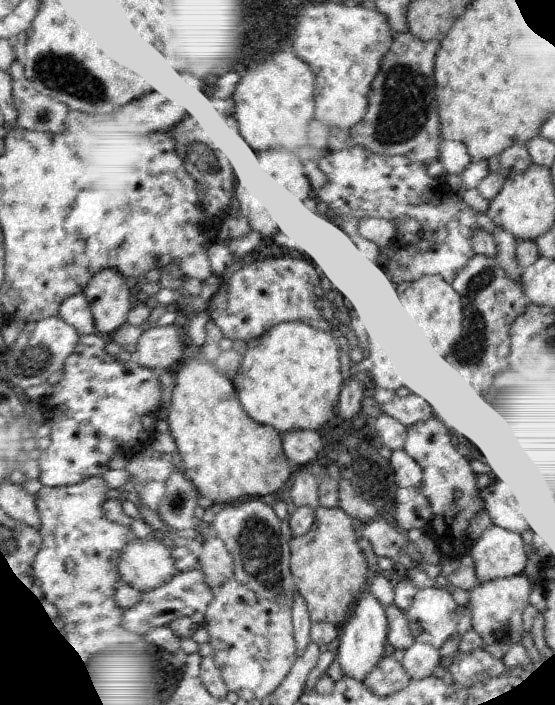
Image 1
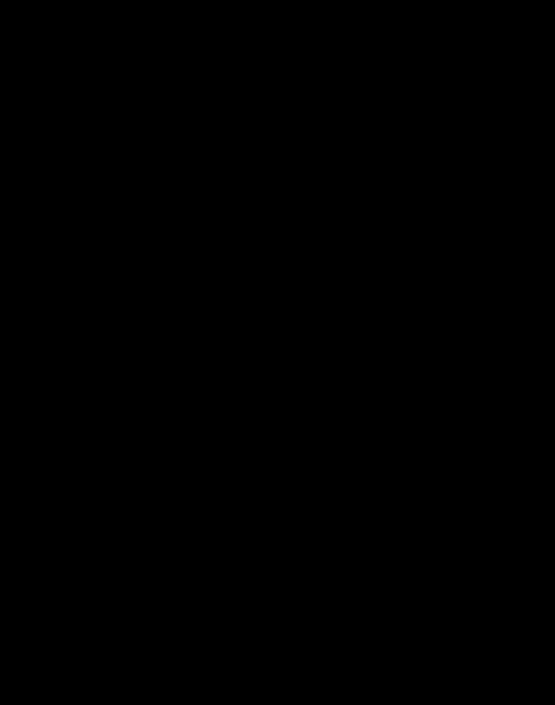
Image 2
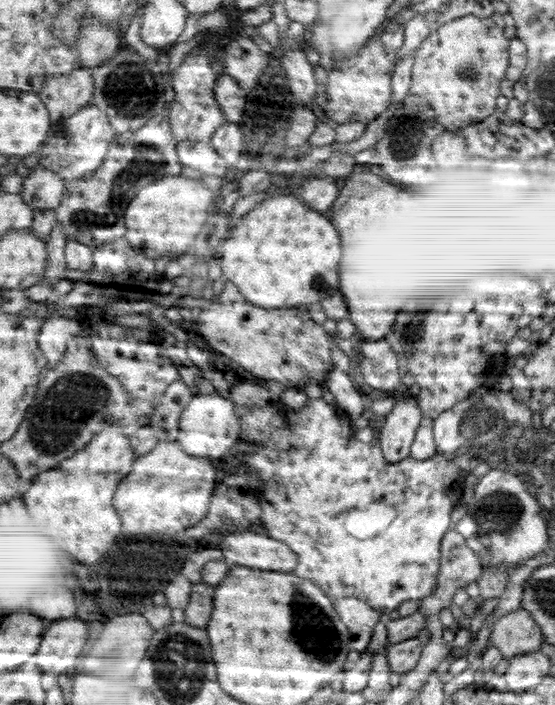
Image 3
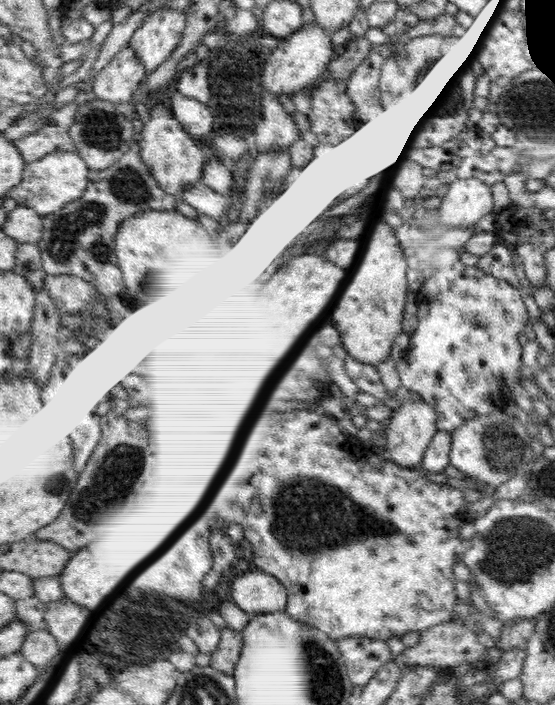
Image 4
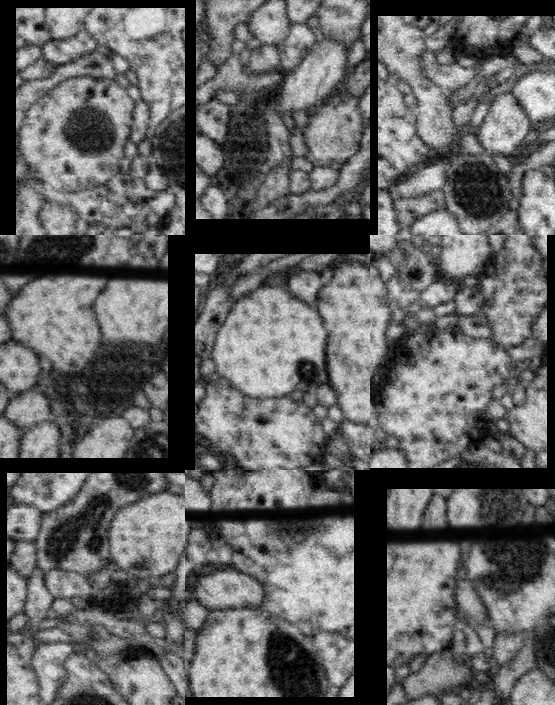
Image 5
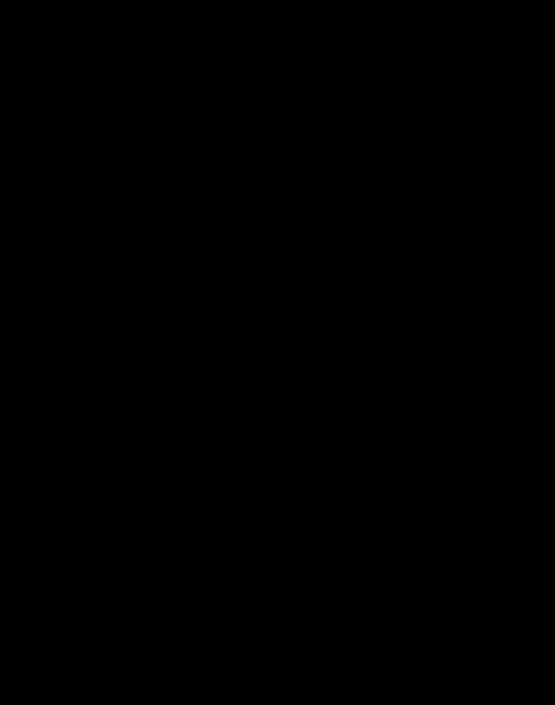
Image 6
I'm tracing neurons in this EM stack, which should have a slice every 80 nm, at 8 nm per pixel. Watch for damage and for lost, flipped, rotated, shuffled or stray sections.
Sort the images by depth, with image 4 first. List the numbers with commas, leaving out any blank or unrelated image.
4, 5, 3, 1

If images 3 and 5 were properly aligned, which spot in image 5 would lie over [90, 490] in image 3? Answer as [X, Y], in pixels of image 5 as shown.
[75, 295]

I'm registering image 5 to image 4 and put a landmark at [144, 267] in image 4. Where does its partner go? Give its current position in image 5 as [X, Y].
[133, 549]

